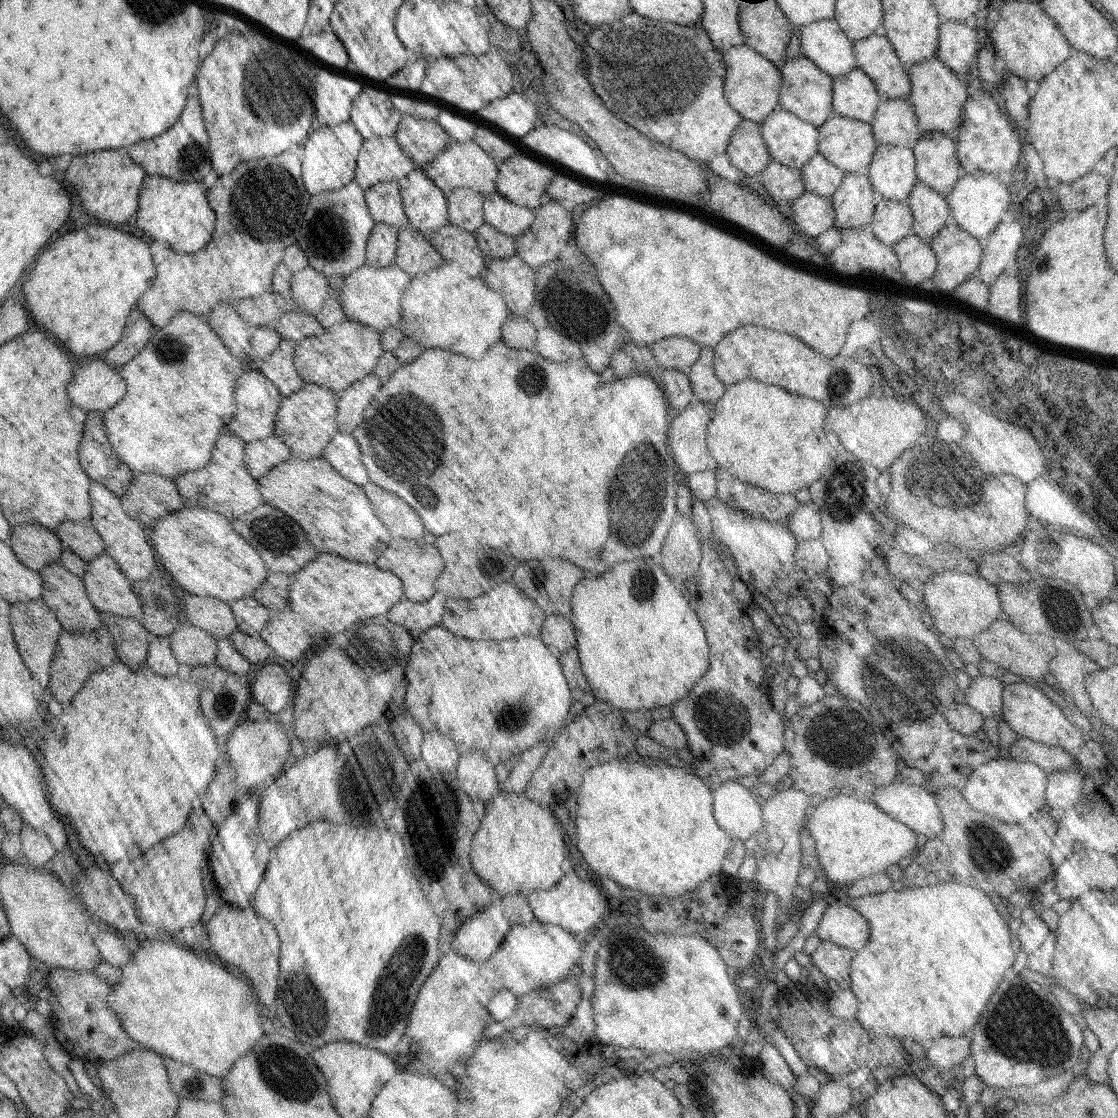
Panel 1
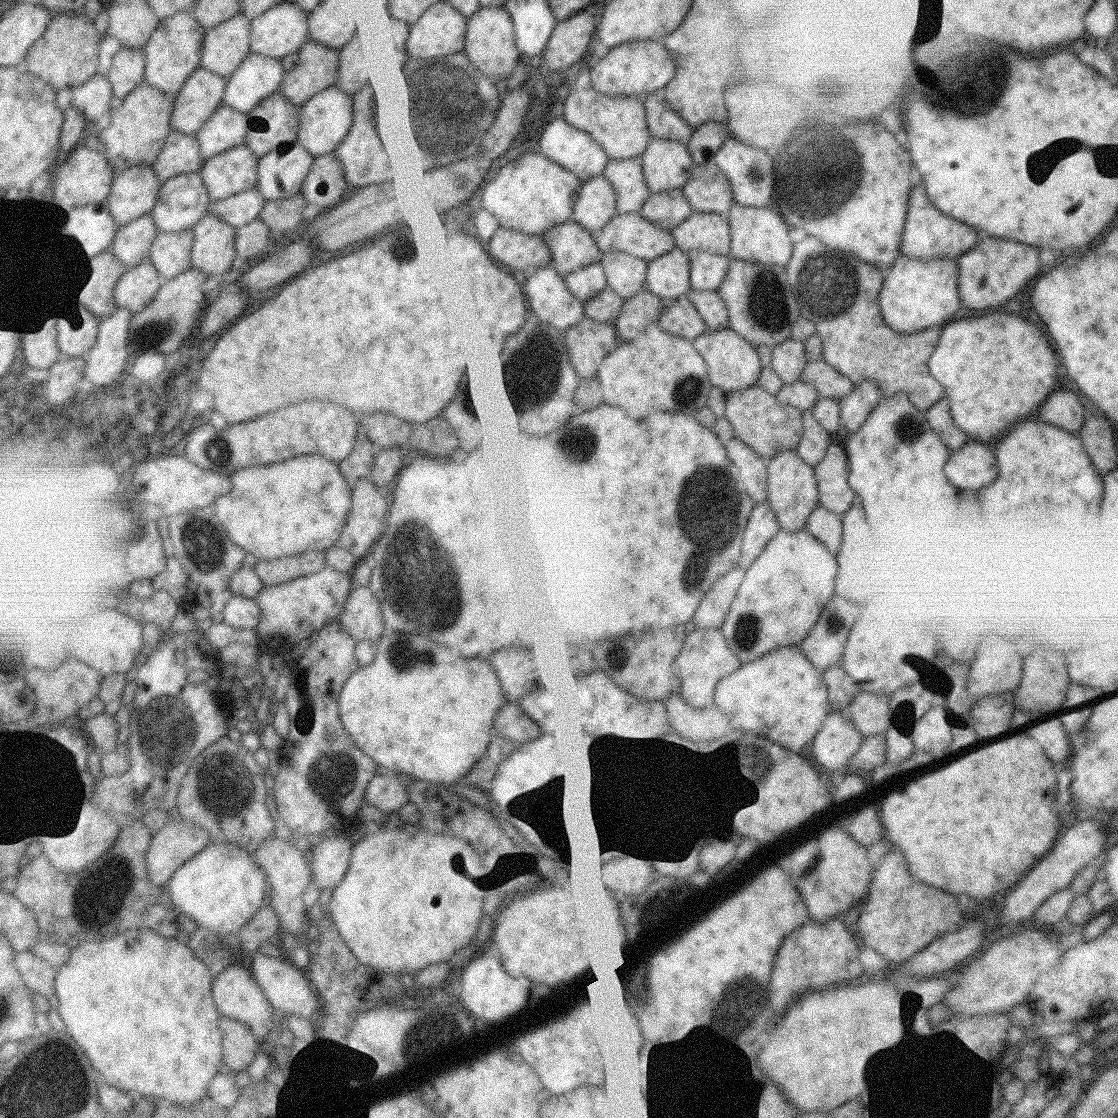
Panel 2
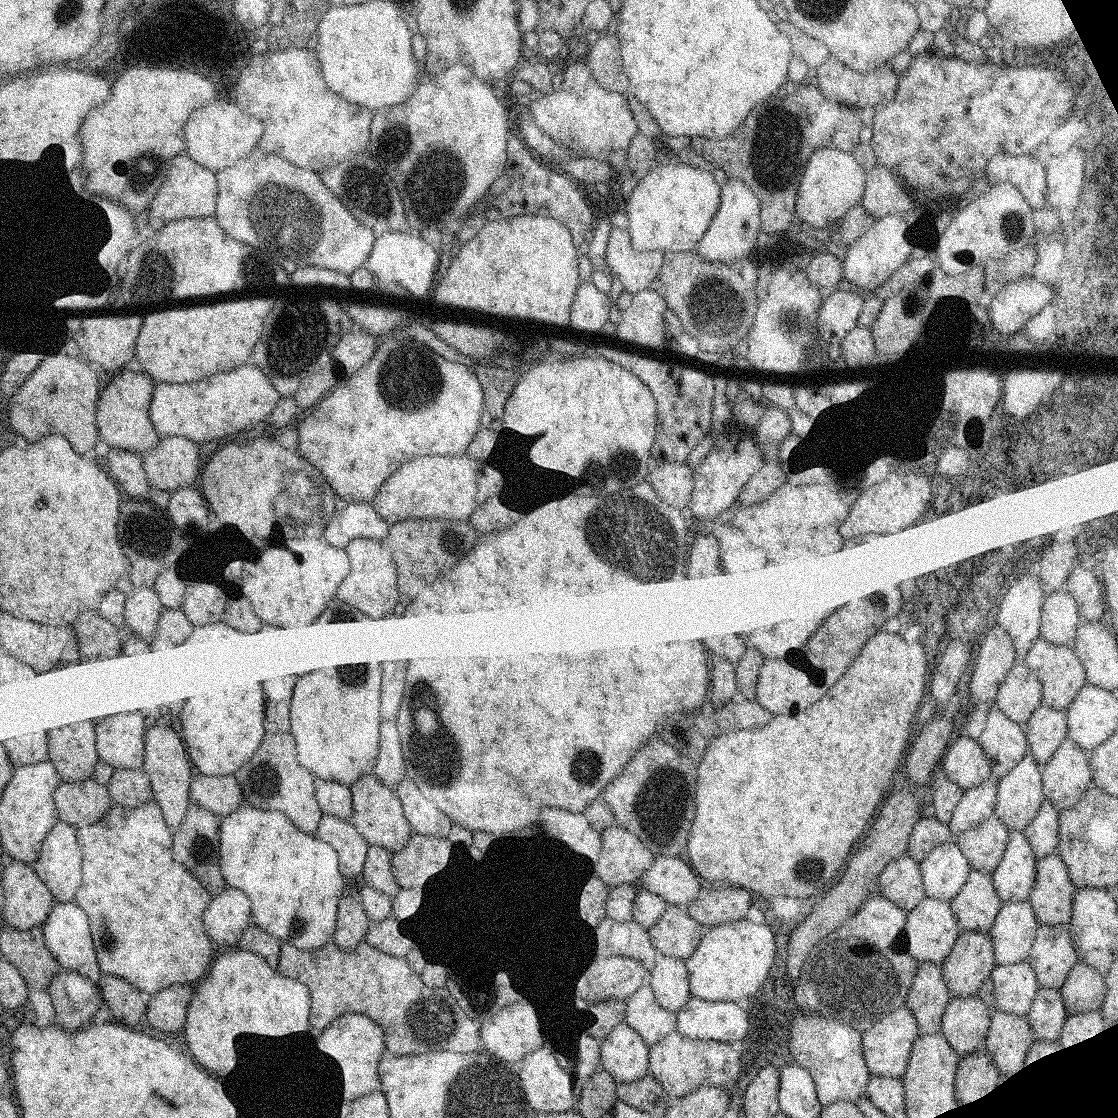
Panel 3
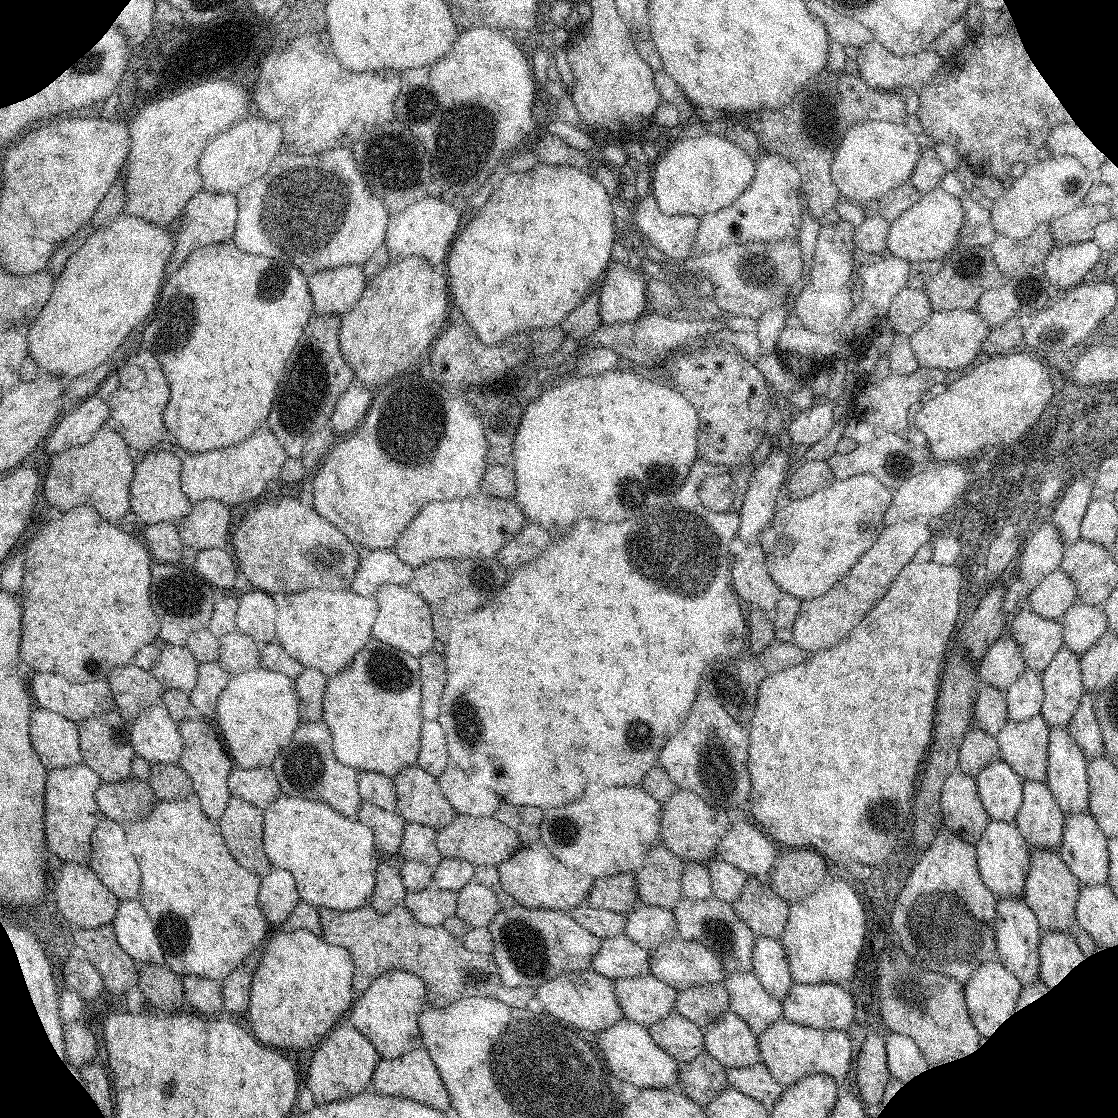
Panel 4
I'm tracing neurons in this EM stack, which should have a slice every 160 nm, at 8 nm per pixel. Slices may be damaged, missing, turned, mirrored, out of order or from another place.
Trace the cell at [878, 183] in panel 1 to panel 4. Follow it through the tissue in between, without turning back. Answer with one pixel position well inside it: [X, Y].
[1059, 681]

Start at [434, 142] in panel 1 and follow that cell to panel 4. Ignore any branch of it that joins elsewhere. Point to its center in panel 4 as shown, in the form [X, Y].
[698, 1004]

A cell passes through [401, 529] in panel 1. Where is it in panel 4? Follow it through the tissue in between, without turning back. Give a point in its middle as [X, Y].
[433, 669]

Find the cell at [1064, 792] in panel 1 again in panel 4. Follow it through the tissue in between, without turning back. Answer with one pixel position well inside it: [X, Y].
[928, 170]

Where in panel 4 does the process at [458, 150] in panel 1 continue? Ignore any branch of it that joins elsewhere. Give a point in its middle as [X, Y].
[683, 962]

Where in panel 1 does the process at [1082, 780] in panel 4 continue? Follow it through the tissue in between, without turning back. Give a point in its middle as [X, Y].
[854, 97]

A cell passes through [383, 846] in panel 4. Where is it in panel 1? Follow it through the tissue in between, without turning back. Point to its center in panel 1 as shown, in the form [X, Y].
[257, 397]

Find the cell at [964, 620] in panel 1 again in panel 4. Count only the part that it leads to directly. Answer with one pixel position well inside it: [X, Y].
[948, 340]

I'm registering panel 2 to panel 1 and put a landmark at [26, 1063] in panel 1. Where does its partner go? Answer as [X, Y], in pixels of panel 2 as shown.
[1041, 1102]

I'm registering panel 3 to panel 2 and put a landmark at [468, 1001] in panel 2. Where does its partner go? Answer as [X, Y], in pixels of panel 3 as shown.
[420, 232]

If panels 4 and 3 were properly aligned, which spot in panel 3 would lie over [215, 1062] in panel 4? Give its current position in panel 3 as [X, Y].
[141, 1080]

